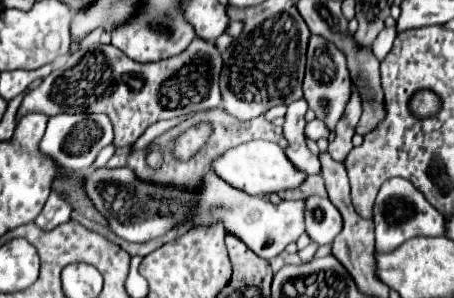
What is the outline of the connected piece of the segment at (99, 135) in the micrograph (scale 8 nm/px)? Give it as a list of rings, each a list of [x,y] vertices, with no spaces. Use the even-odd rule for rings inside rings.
[[[57,114],[49,118],[47,132],[39,142],[39,150],[67,172],[83,172],[91,168],[97,154],[109,146],[111,140],[113,126],[105,114]]]

